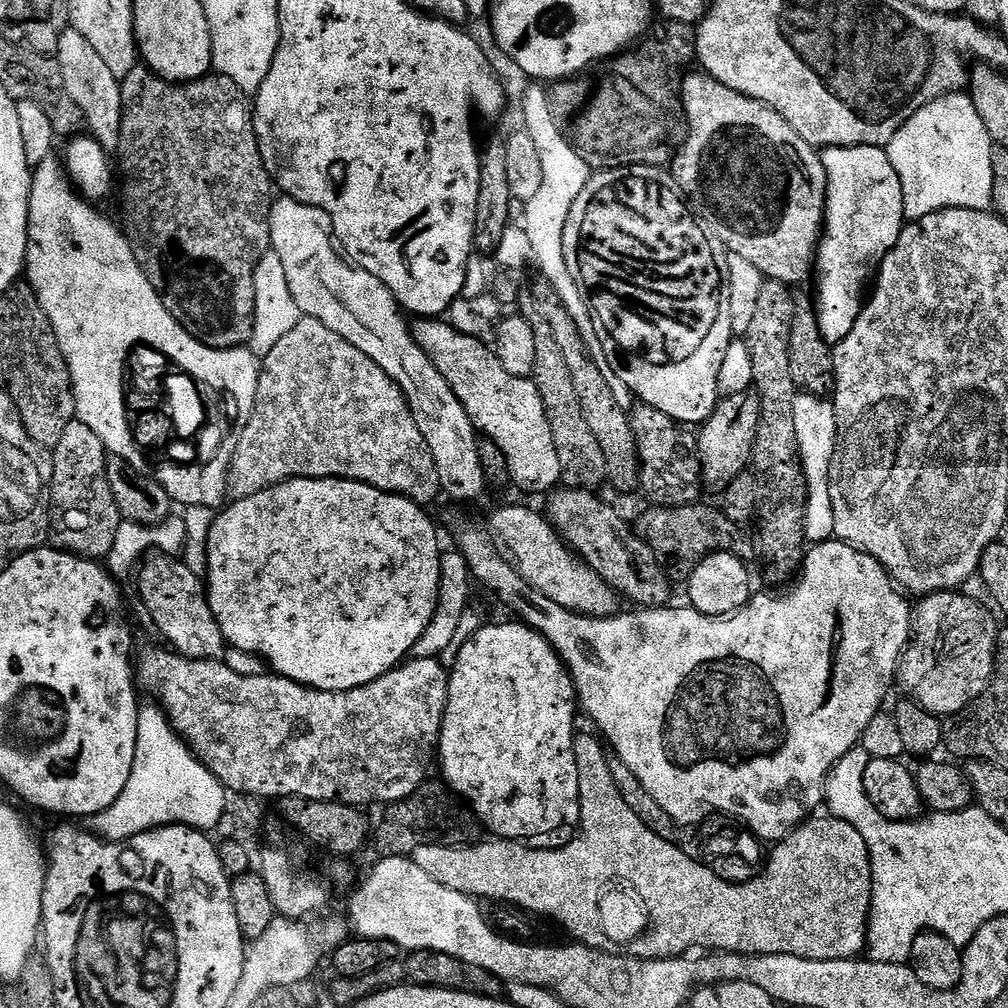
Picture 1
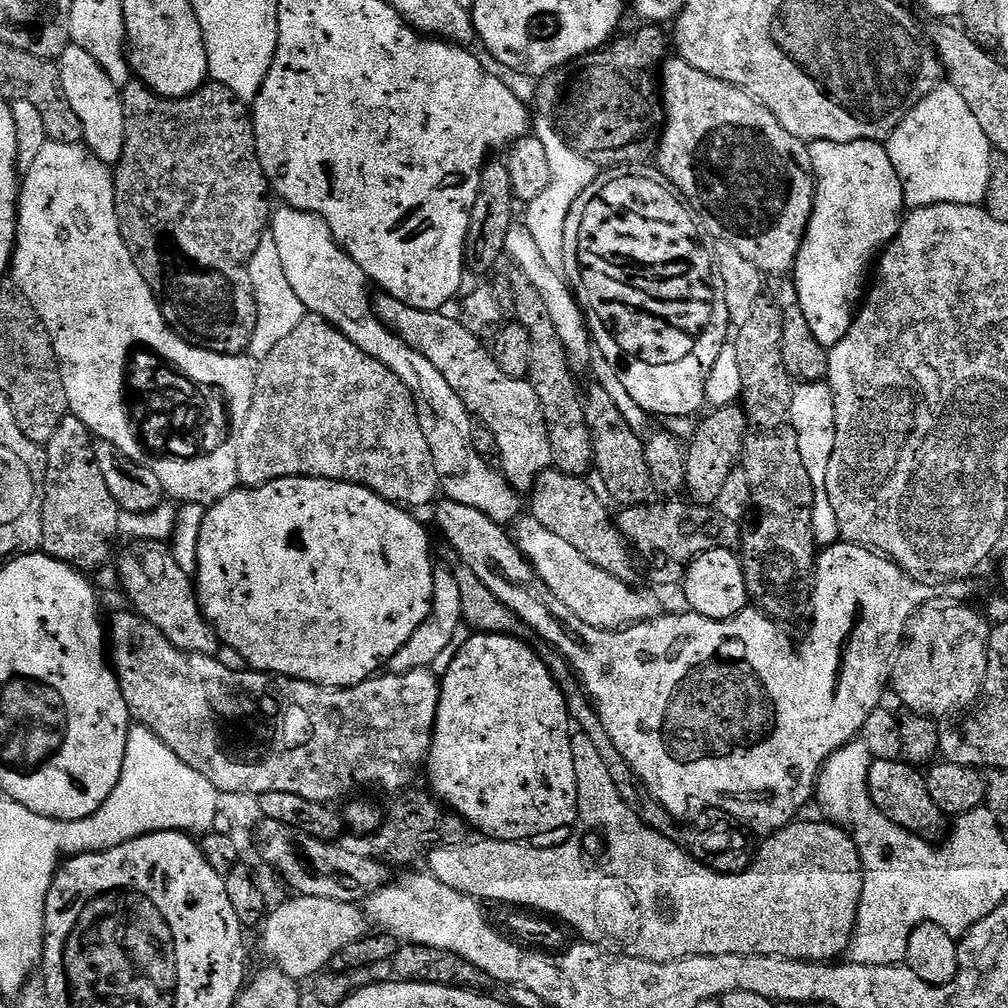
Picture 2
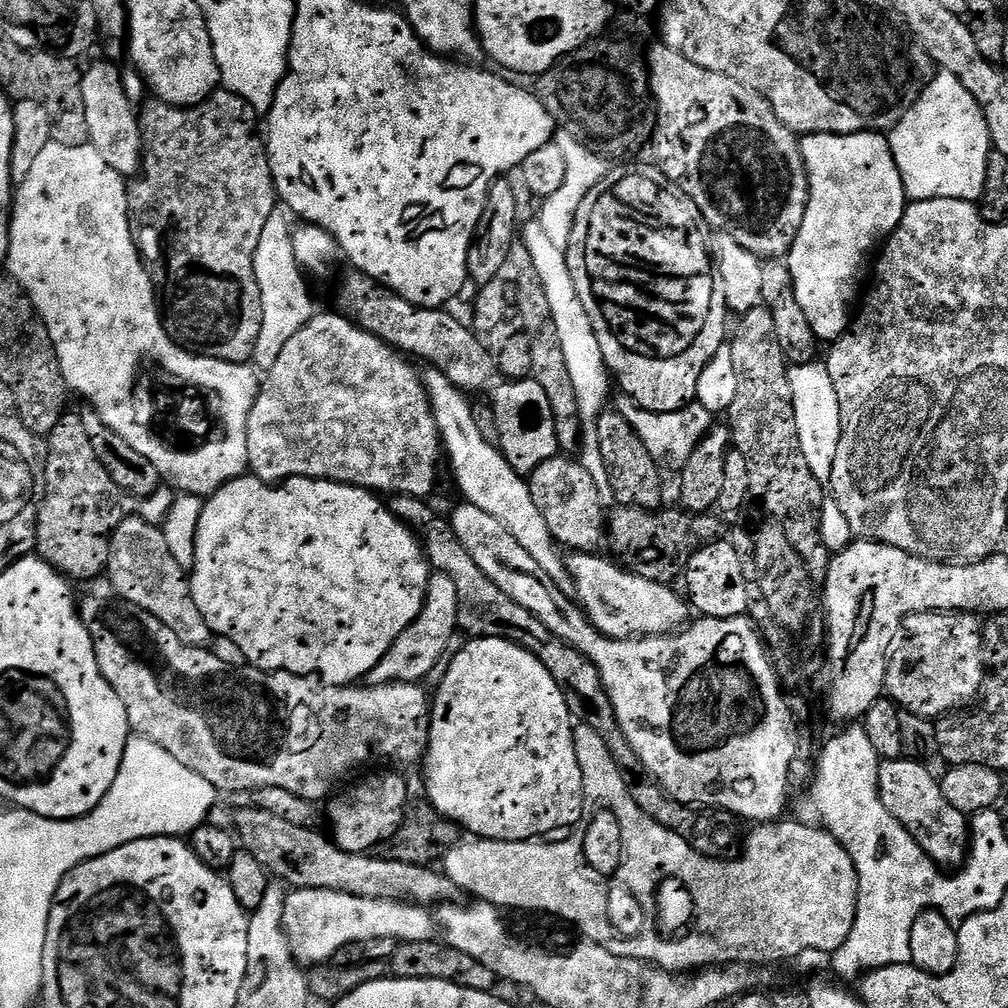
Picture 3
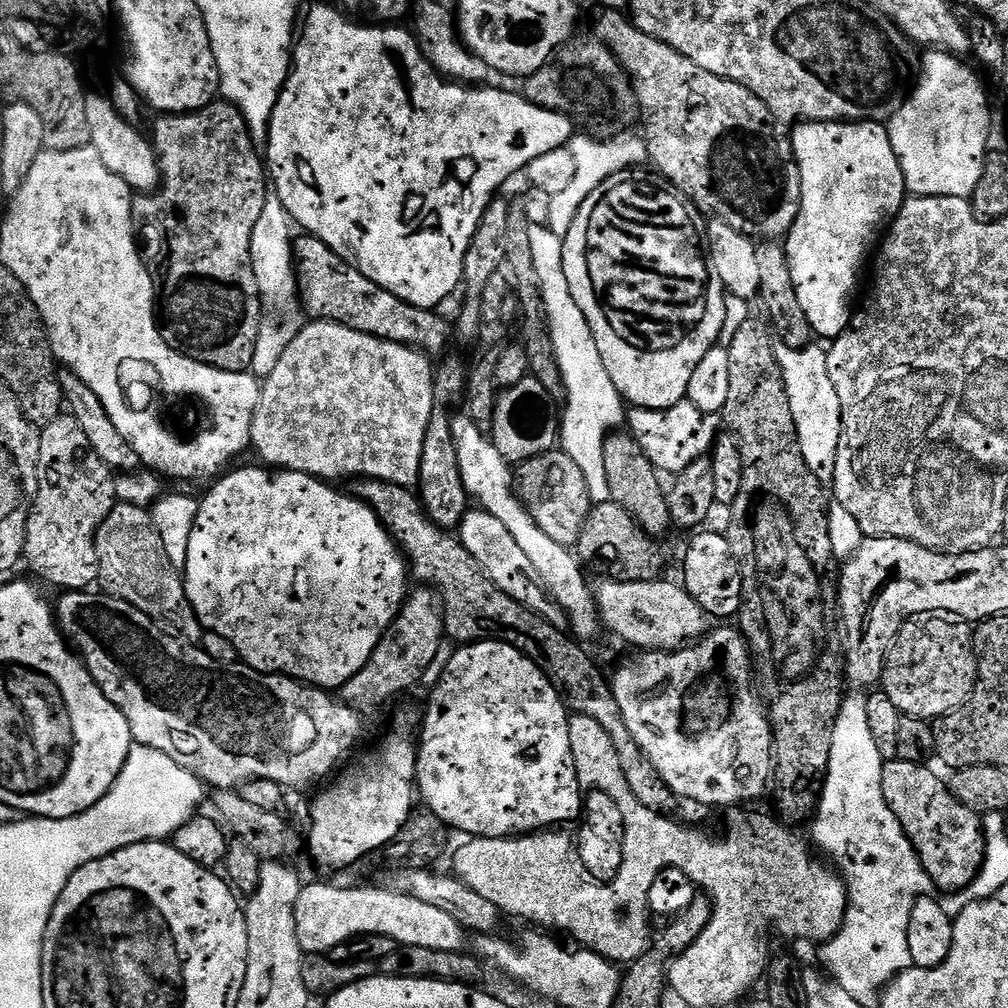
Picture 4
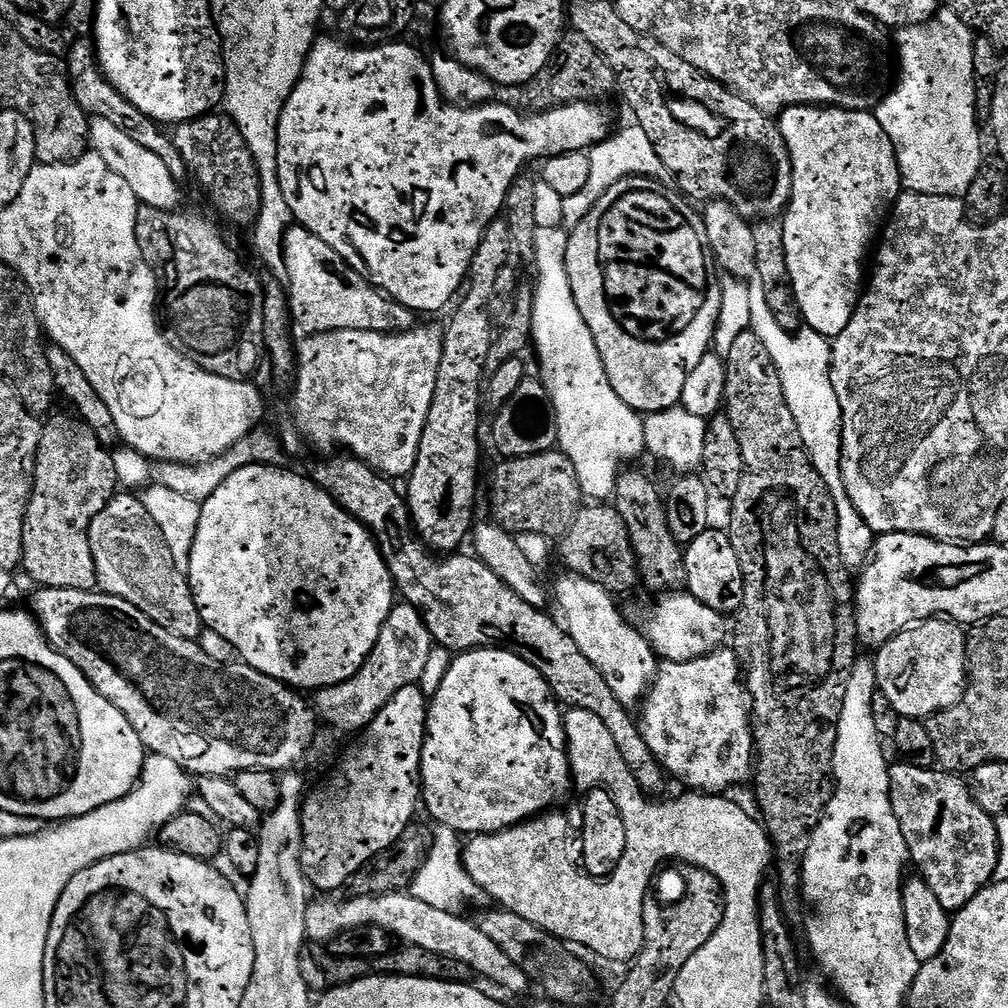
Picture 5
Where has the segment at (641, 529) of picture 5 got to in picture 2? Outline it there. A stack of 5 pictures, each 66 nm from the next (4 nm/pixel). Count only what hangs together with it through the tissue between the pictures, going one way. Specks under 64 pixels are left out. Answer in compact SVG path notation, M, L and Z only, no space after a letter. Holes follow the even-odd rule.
M595 382L589 384L589 388L586 388L584 413L594 442L595 471L602 478L602 482L606 482L606 490L610 490L613 501L647 501L651 497L648 495L654 492L654 485L644 453L645 441L641 434L635 433L626 419L622 418L621 411L602 386Z

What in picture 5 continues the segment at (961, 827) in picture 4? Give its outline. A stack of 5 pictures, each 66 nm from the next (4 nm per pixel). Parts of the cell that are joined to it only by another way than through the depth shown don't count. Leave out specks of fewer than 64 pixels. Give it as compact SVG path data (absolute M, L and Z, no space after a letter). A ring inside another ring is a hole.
M896 762L888 769L890 782L890 802L894 806L894 818L898 818L898 826L902 826L902 838L906 838L908 855L911 863L916 864L919 875L934 890L938 902L942 902L942 910L955 914L977 896L982 889L993 883L996 867L1000 857L1000 835L996 829L993 816L972 796L972 789L964 784L959 775L933 770L931 767L919 768L913 764Z

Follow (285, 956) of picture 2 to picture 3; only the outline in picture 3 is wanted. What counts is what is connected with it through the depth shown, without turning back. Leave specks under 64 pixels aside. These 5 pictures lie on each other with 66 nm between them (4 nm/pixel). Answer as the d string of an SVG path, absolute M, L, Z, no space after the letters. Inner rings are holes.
M309 888L293 889L285 895L283 926L292 956L308 968L331 961L350 942L377 938L394 938L399 943L422 942L433 940L438 934L435 915L423 905Z

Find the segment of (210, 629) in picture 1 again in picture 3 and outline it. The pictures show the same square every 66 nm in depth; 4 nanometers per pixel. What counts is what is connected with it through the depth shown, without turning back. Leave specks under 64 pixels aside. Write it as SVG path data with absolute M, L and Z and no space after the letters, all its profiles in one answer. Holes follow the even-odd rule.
M135 514L125 515L112 531L106 580L112 583L116 591L113 593L119 599L146 610L158 618L158 622L170 626L170 630L174 630L186 646L203 648L213 639L214 634L206 626L206 618L202 618L202 614L198 614L198 606L194 606L186 569L174 562L174 554L170 554L170 546L166 546L163 527L146 522Z

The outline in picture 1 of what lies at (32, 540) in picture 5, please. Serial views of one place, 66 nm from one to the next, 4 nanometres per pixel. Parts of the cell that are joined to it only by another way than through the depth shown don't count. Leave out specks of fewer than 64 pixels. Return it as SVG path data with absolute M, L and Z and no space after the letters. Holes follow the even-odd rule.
M79 418L70 422L58 446L51 449L52 487L50 489L50 540L61 552L71 552L85 560L103 561L114 546L122 517L110 494L108 461L110 453L102 438Z

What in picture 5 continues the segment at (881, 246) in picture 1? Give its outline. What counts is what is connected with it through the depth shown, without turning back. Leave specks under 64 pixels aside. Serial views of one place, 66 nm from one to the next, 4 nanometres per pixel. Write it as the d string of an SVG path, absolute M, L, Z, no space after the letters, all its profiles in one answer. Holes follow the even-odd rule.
M803 104L780 113L778 123L788 147L794 178L792 200L782 217L788 281L796 295L803 323L820 336L834 338L850 326L866 276L866 268L860 263L868 247L870 252L874 241L881 235L882 221L901 194L900 167L886 130L882 130L872 112Z

